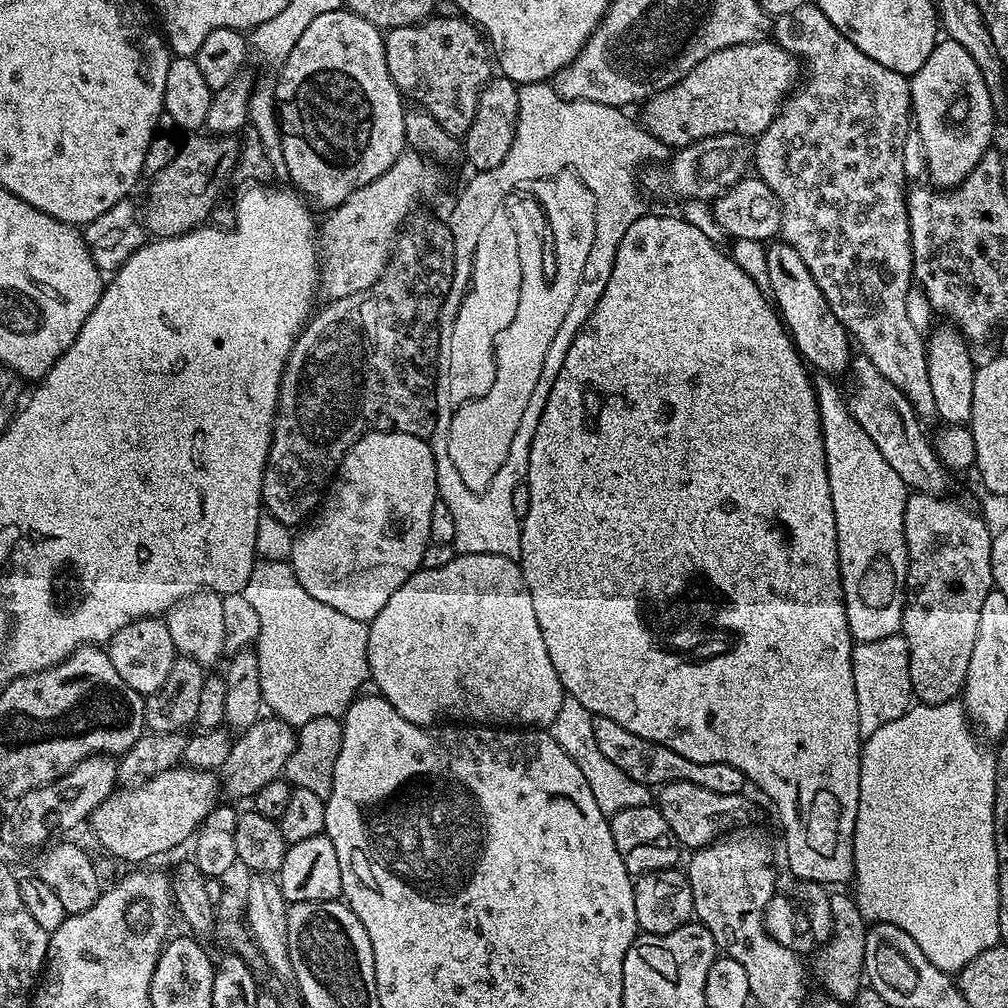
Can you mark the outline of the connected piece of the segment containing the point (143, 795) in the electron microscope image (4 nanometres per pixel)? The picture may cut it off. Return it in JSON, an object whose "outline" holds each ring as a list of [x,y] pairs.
{"outline":[[[177,766],[171,768],[170,770],[162,770],[162,774],[157,776],[150,776],[147,780],[141,780],[135,786],[120,786],[117,787],[115,792],[111,792],[106,798],[106,802],[102,802],[102,806],[98,806],[92,811],[90,817],[90,825],[92,824],[92,832],[96,835],[96,840],[109,852],[112,856],[117,856],[120,860],[129,860],[132,863],[132,866],[140,866],[143,860],[148,860],[151,856],[160,856],[163,852],[168,852],[171,848],[176,848],[179,844],[187,845],[189,841],[195,837],[197,828],[200,827],[200,824],[206,818],[206,814],[210,814],[210,810],[214,807],[217,807],[218,799],[218,776],[216,772],[203,772],[197,768],[190,768],[187,766]]]}

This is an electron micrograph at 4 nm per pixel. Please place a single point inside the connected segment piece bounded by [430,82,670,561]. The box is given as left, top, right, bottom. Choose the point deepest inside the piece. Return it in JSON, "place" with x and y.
{"place":[551,216]}

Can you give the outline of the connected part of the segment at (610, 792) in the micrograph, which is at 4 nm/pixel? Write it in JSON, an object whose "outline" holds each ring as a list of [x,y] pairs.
{"outline":[[[565,695],[562,702],[562,710],[554,718],[548,731],[556,742],[565,750],[575,762],[575,765],[582,770],[582,776],[590,783],[590,790],[594,793],[598,808],[604,815],[611,816],[618,810],[630,809],[635,806],[652,804],[654,800],[653,791],[645,784],[634,782],[628,778],[618,766],[611,762],[610,758],[603,754],[598,747],[594,737],[593,714],[586,710],[582,702],[573,696]]]}

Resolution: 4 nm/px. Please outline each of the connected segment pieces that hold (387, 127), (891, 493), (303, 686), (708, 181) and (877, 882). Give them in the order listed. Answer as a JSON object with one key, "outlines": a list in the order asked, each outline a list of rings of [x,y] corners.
{"outlines":[[[[333,10],[318,14],[318,18],[314,18],[306,30],[302,30],[302,38],[298,38],[294,50],[290,50],[279,68],[280,77],[274,87],[274,99],[287,179],[291,187],[307,197],[317,209],[331,210],[346,202],[354,190],[386,174],[386,170],[390,170],[390,166],[394,166],[394,162],[406,150],[406,104],[386,66],[384,36],[381,29],[350,11]]],[[[823,374],[812,376],[816,390],[820,429],[824,435],[826,470],[830,478],[830,498],[834,506],[834,522],[838,530],[838,558],[840,559],[840,585],[844,591],[844,605],[848,629],[853,641],[886,638],[901,631],[904,622],[904,598],[908,583],[908,548],[904,544],[904,515],[910,495],[907,484],[898,478],[890,462],[882,458],[878,446],[870,434],[858,426],[850,414],[848,401],[842,395],[842,388],[833,377]]],[[[257,559],[248,573],[248,581],[242,585],[244,597],[258,613],[260,633],[254,645],[258,658],[258,670],[262,678],[262,694],[267,711],[273,717],[285,720],[293,726],[310,722],[314,718],[334,716],[343,717],[345,710],[352,705],[360,688],[370,680],[368,671],[368,624],[362,620],[346,618],[334,610],[334,606],[326,606],[326,602],[318,602],[311,594],[302,590],[302,582],[294,574],[291,563]]],[[[732,132],[721,136],[702,138],[698,142],[679,149],[667,161],[666,167],[668,167],[668,177],[665,180],[660,172],[645,171],[642,176],[643,187],[645,189],[648,187],[650,191],[656,192],[665,184],[674,195],[681,196],[684,200],[712,202],[727,188],[734,187],[739,180],[744,179],[750,168],[750,144],[745,137],[736,136]]],[[[959,699],[950,702],[942,702],[941,704],[922,704],[913,703],[908,712],[902,714],[900,718],[894,722],[887,722],[884,726],[871,734],[868,740],[863,741],[860,749],[860,793],[858,794],[858,818],[854,826],[854,885],[856,884],[856,892],[854,891],[854,899],[860,907],[860,912],[864,916],[865,921],[879,922],[881,924],[893,924],[902,930],[906,930],[906,934],[910,934],[910,938],[914,938],[914,942],[918,942],[918,946],[922,950],[922,954],[926,954],[926,958],[930,958],[930,962],[934,962],[934,966],[938,966],[938,970],[949,974],[959,974],[965,966],[970,962],[974,962],[974,958],[978,958],[978,954],[982,954],[982,950],[990,950],[994,945],[1001,943],[1000,939],[1000,923],[998,922],[998,910],[1000,909],[1000,895],[998,894],[998,850],[996,849],[996,835],[994,834],[994,802],[996,801],[996,758],[990,751],[987,752],[978,739],[977,733],[974,731],[973,725],[968,719],[967,712],[964,711],[963,703]]]]}

